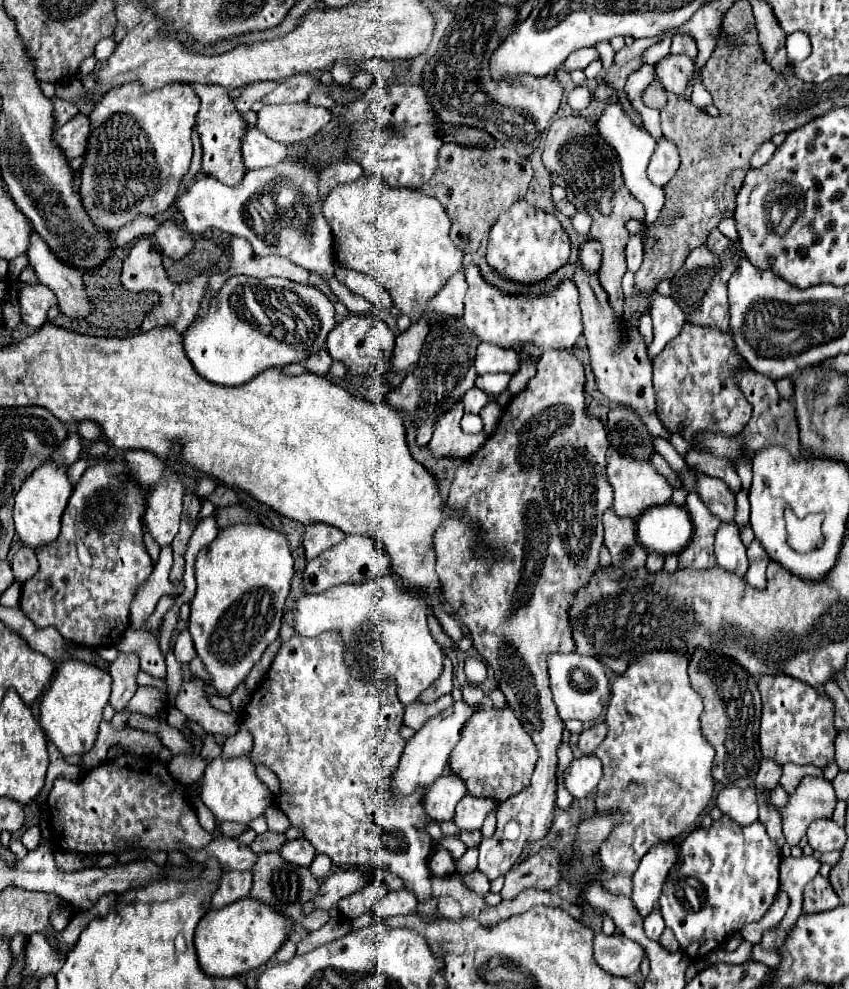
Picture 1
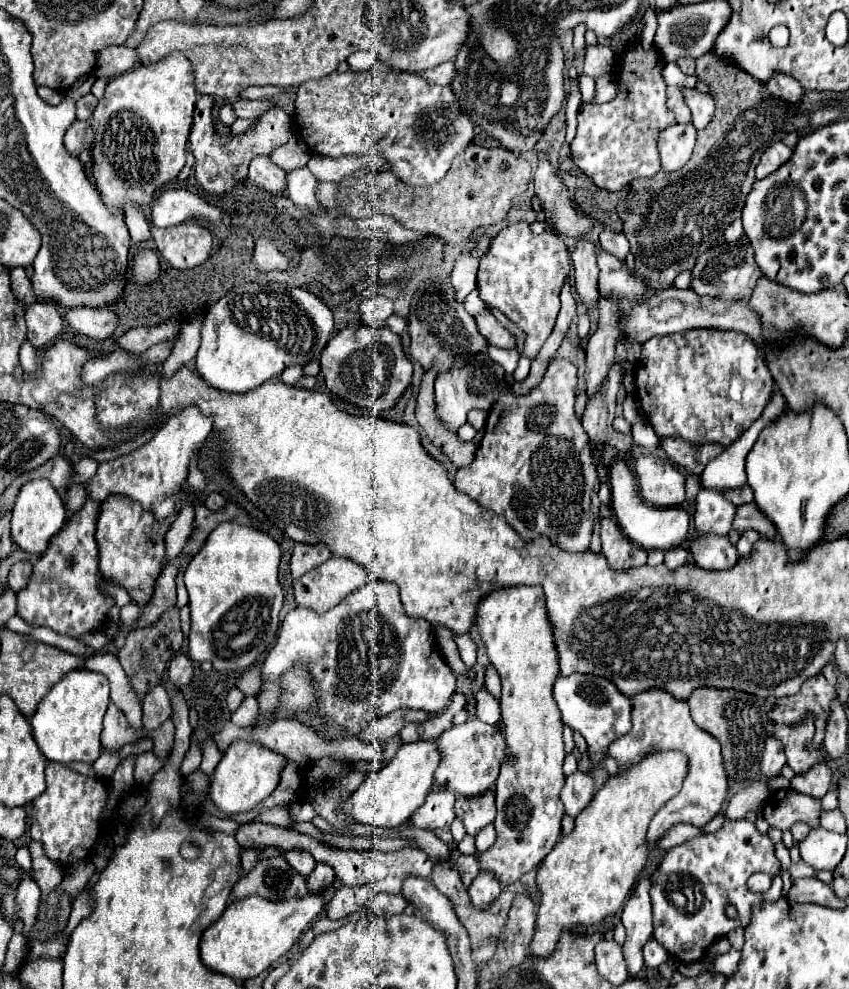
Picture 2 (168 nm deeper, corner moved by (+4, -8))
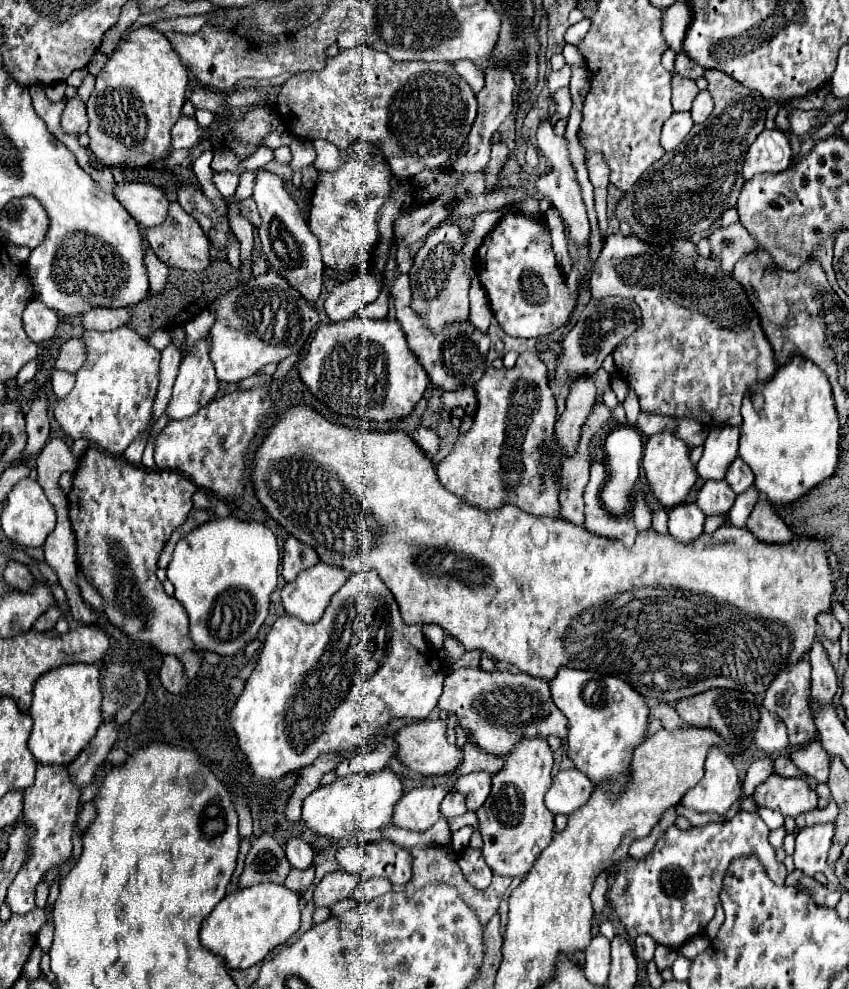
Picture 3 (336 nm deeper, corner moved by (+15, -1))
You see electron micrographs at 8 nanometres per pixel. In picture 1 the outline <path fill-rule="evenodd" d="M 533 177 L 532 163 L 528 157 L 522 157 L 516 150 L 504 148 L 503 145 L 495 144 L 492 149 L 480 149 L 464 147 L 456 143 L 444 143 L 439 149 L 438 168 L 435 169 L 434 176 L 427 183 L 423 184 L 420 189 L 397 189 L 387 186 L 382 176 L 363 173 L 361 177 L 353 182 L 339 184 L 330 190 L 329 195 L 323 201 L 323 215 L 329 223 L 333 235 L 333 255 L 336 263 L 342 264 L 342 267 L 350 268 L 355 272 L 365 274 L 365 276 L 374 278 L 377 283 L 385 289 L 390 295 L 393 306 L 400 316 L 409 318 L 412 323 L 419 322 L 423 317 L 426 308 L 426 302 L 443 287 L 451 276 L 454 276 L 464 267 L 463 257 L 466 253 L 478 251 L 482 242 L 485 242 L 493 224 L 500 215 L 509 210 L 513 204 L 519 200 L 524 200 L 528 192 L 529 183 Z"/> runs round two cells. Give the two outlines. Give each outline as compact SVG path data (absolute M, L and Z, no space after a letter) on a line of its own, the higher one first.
M444 143L439 149L434 176L420 187L420 192L439 200L451 220L450 238L464 251L478 251L500 215L519 200L524 200L533 177L532 163L516 150L495 144L492 149L464 147Z
M363 173L357 180L331 189L323 201L322 212L333 235L334 261L374 278L390 295L399 315L409 318L412 323L419 322L423 317L427 300L464 267L465 253L450 238L451 220L447 209L439 200L423 194L420 189L392 188L387 186L382 176Z

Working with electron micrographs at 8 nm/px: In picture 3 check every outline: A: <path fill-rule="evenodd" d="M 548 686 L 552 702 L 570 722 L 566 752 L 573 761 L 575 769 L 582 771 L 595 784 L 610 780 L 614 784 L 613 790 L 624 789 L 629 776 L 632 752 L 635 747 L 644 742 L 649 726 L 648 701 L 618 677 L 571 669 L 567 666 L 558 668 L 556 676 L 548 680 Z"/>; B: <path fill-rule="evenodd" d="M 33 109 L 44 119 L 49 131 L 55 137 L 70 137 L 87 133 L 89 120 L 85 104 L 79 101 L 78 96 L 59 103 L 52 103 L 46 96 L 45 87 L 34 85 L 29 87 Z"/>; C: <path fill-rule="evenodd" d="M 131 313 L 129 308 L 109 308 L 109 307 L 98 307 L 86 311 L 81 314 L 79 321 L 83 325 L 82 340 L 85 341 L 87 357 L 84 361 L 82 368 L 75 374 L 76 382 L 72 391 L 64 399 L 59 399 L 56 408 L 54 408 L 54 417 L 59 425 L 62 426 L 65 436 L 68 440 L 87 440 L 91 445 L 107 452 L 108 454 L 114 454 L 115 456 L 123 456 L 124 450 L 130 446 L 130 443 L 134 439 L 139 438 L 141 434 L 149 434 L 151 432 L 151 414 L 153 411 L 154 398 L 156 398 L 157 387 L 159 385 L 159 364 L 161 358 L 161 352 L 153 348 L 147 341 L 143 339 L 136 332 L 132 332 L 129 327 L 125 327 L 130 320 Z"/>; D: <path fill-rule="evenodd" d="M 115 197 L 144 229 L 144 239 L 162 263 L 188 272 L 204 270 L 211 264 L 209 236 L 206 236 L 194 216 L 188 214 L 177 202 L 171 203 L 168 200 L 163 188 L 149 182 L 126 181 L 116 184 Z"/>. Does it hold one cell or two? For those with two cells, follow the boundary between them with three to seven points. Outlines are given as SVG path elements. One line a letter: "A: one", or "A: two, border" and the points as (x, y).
A: one
B: two, border (65, 104), (61, 112), (59, 127), (62, 131), (70, 134)
C: two, border (124, 326), (122, 325), (107, 331), (84, 330)
D: two, border (171, 203), (162, 222), (154, 226), (147, 226), (144, 229)

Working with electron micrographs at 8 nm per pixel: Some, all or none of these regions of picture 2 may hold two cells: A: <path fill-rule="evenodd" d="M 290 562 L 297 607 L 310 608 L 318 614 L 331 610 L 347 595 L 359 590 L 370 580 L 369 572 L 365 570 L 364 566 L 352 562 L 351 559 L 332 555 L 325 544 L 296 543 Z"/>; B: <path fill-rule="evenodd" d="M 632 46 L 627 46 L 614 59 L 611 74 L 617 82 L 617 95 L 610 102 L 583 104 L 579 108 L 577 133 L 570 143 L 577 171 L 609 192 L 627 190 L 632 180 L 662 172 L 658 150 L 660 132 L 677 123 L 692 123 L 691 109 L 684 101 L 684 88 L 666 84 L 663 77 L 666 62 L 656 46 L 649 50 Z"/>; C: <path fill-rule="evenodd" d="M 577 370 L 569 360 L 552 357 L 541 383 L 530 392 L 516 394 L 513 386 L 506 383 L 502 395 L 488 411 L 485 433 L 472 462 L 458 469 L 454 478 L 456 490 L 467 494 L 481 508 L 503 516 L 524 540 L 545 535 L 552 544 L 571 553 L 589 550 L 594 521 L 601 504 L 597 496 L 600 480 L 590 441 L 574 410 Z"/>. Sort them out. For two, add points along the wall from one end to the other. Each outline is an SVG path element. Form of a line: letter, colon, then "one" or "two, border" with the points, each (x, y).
A: two, border (332, 555), (323, 563), (304, 573), (294, 581)
B: two, border (668, 85), (665, 90), (666, 105), (674, 114), (677, 122)
C: one

